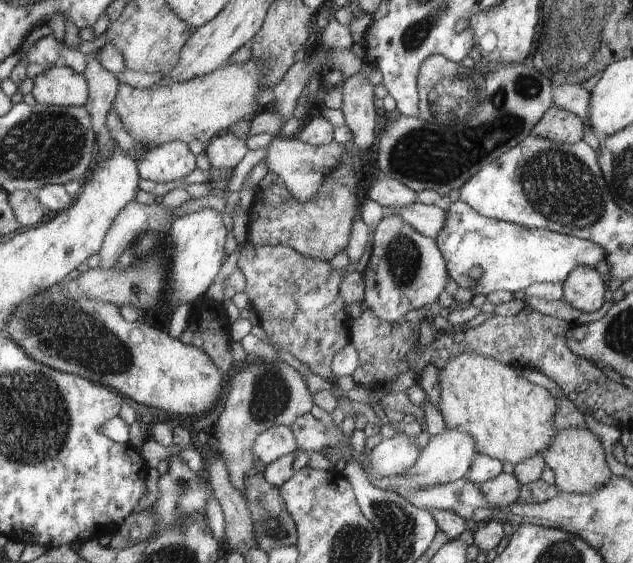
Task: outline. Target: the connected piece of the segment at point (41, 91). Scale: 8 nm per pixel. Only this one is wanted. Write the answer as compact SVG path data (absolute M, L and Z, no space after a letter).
M64 63L56 64L34 79L32 93L39 104L84 107L88 102L86 77Z

